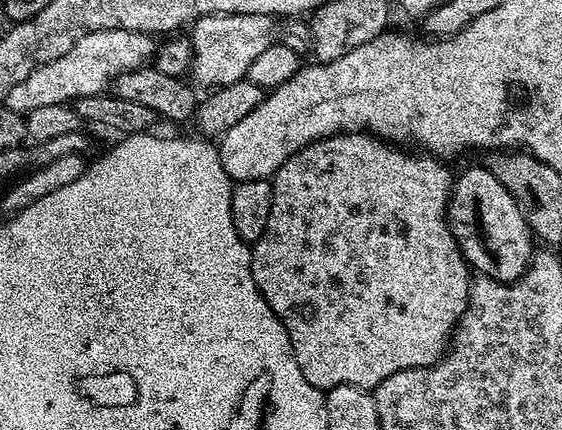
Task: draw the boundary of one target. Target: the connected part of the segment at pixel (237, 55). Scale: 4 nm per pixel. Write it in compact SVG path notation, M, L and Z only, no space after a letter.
M202 16L196 20L189 32L192 46L189 72L195 75L194 83L222 86L244 79L257 54L273 43L271 24L269 16Z

